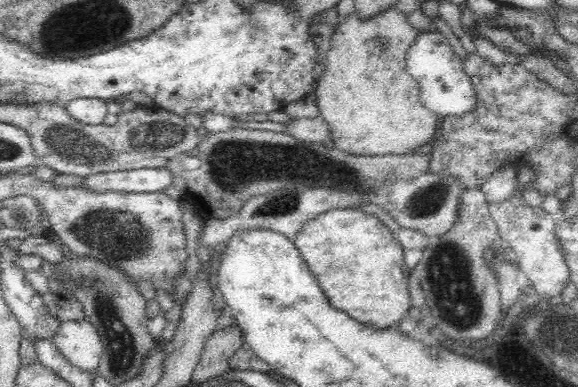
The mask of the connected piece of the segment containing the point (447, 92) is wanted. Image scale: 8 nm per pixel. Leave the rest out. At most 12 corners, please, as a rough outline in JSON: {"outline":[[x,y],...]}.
{"outline":[[437,30],[409,46],[407,72],[423,106],[463,116],[477,96],[459,55]]}

